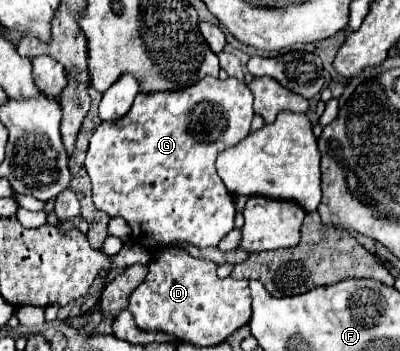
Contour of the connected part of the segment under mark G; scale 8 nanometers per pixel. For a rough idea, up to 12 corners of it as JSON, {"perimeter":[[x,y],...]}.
{"perimeter":[[244,80],[140,92],[90,138],[94,206],[134,242],[218,246],[216,156],[250,132]]}

